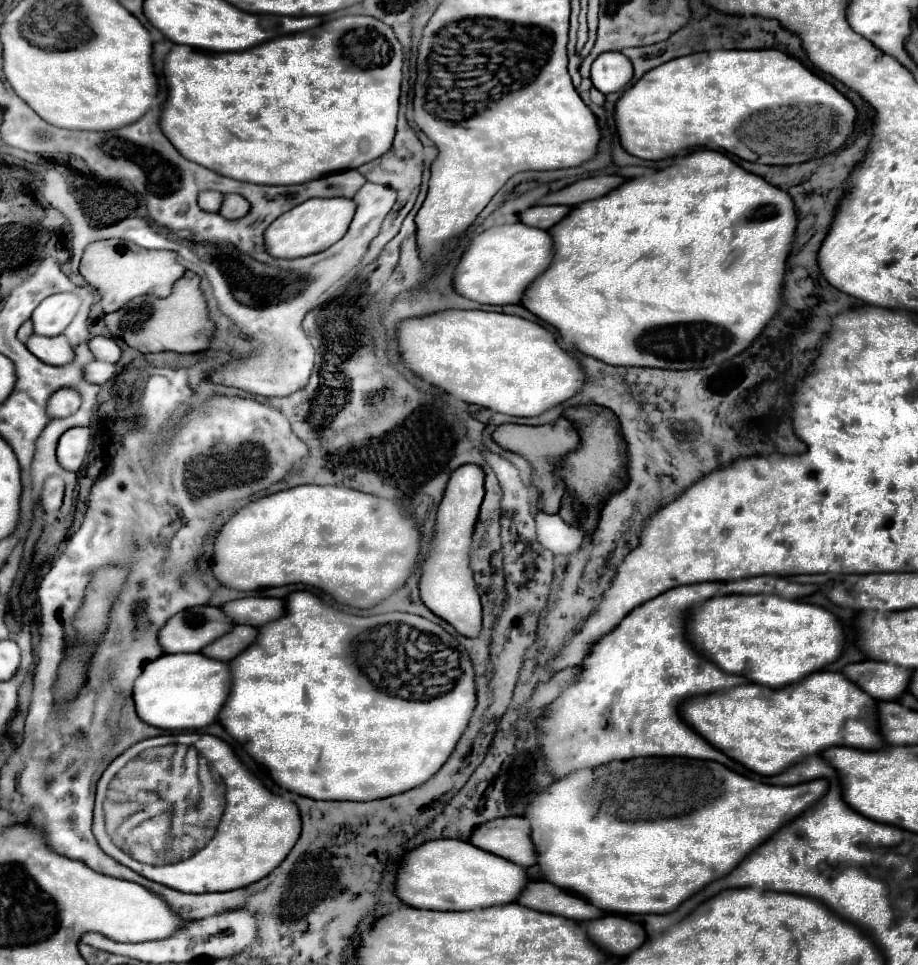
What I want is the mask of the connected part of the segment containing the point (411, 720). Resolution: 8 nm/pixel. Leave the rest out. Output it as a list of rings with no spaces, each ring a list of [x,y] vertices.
[[[312,591],[290,593],[286,597],[286,609],[288,609],[286,617],[258,627],[256,643],[252,643],[252,647],[248,647],[242,655],[238,655],[238,659],[230,661],[230,667],[234,671],[234,687],[230,689],[230,699],[226,701],[226,707],[222,707],[222,715],[218,721],[228,729],[228,733],[238,743],[242,743],[242,747],[250,757],[254,757],[258,763],[264,763],[264,767],[270,771],[272,779],[280,787],[310,799],[372,801],[372,799],[384,799],[398,793],[406,793],[426,783],[456,749],[456,743],[464,735],[470,723],[472,711],[476,707],[474,667],[464,647],[440,625],[426,621],[424,617],[410,615],[410,613],[358,617],[358,615],[350,615],[334,609]]]

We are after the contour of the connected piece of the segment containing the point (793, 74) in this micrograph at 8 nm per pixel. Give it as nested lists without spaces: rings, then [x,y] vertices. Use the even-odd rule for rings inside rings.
[[[778,49],[702,51],[672,59],[648,71],[616,103],[616,129],[622,147],[640,159],[662,161],[692,149],[724,149],[762,165],[796,165],[838,151],[854,131],[856,109],[834,85]]]

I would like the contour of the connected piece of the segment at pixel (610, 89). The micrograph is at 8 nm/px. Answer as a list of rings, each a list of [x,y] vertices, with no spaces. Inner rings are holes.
[[[602,53],[592,63],[592,83],[604,95],[622,91],[634,77],[632,63],[622,53]]]

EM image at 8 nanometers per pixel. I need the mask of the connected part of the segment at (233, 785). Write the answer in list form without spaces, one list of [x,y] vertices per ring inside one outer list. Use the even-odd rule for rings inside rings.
[[[174,733],[174,735],[162,735],[162,737],[144,739],[144,741],[136,743],[136,745],[132,745],[120,757],[116,757],[108,765],[108,769],[104,771],[104,775],[98,781],[96,807],[94,807],[94,835],[98,839],[98,845],[112,859],[116,859],[118,863],[134,869],[142,877],[146,877],[150,881],[156,881],[156,883],[162,883],[162,885],[168,885],[168,887],[172,887],[176,891],[182,891],[182,893],[234,891],[234,889],[242,889],[242,887],[248,887],[248,885],[264,879],[266,875],[270,875],[286,859],[286,855],[296,845],[296,841],[300,837],[300,831],[302,831],[302,819],[300,819],[300,811],[298,811],[296,803],[286,799],[284,795],[272,793],[252,771],[246,769],[246,765],[240,761],[240,757],[232,751],[232,747],[226,741],[222,741],[222,739],[218,739],[214,735],[206,735],[206,733]],[[168,743],[184,743],[188,747],[192,745],[192,747],[198,749],[200,755],[204,755],[214,765],[214,769],[222,775],[222,779],[226,783],[226,811],[224,811],[224,817],[222,817],[222,821],[218,825],[216,835],[192,859],[172,863],[172,865],[154,867],[154,865],[138,863],[136,859],[126,855],[122,849],[118,849],[110,841],[110,837],[104,831],[102,801],[104,801],[106,787],[108,787],[110,779],[130,759],[138,757],[138,753],[142,753],[144,749],[158,747],[158,745],[168,745]]]

